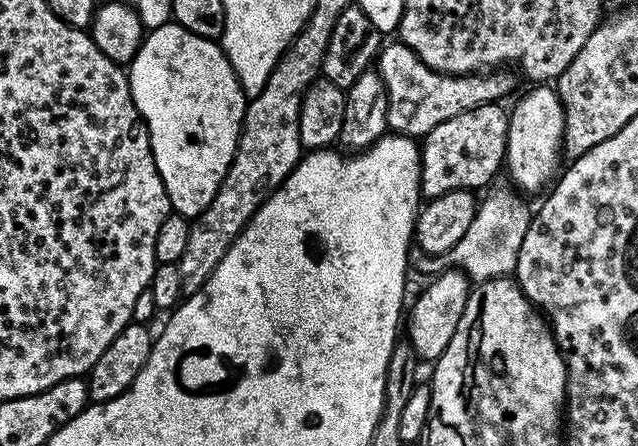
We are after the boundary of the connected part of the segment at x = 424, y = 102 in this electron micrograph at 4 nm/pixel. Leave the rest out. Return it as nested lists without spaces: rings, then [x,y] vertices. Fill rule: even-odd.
[[[401,42],[384,43],[377,57],[377,71],[385,82],[387,91],[387,127],[392,133],[412,138],[422,138],[433,126],[441,126],[441,122],[449,122],[449,118],[457,118],[465,110],[473,110],[482,104],[494,104],[502,101],[515,88],[516,73],[511,70],[491,70],[486,74],[469,76],[451,76],[447,72],[434,72],[413,52],[409,46]]]

